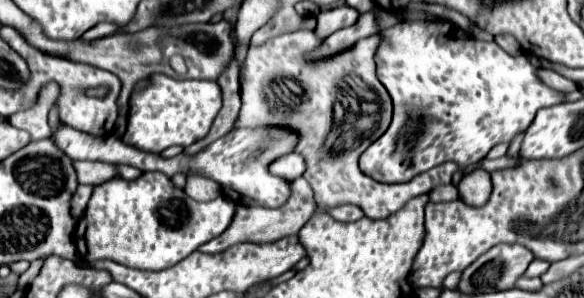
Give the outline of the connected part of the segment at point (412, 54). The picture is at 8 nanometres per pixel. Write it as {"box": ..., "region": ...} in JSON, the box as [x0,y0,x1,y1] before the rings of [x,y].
{"box":[360,21,566,183],"region":[[[400,21],[398,25],[382,31],[382,43],[380,43],[380,49],[376,53],[376,73],[378,73],[380,83],[388,89],[388,93],[390,93],[390,97],[394,101],[394,117],[392,117],[392,123],[390,123],[388,131],[380,139],[376,139],[360,157],[360,169],[364,173],[368,173],[372,179],[376,179],[380,183],[404,183],[404,181],[414,179],[418,173],[424,173],[424,171],[428,171],[428,169],[432,169],[432,167],[436,167],[436,165],[440,165],[444,161],[454,161],[464,169],[464,167],[468,167],[472,163],[482,161],[494,145],[510,143],[518,133],[524,133],[530,127],[530,123],[532,123],[532,119],[534,119],[538,109],[550,107],[550,105],[558,105],[558,103],[566,101],[566,93],[556,91],[556,89],[552,89],[552,87],[542,83],[542,79],[538,77],[538,69],[528,61],[526,55],[508,55],[496,43],[476,41],[476,39],[464,35],[462,29],[454,29],[454,27],[456,25],[448,23],[448,21],[446,23],[420,23],[420,21],[404,23],[404,21]]]}

